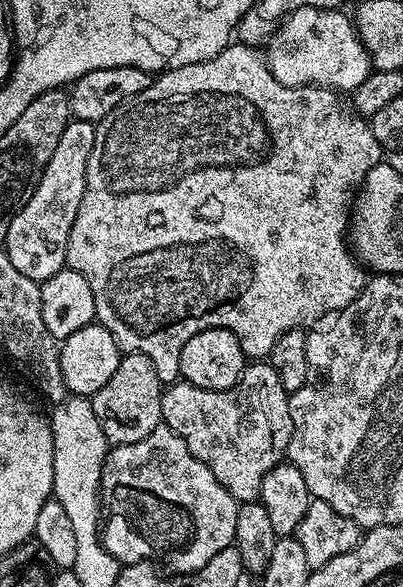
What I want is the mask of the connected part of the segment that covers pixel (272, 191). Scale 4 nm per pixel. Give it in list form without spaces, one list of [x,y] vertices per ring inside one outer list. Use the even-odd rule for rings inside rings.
[[[231,44],[225,50],[220,51],[212,60],[204,60],[200,64],[184,64],[175,70],[167,70],[159,73],[157,77],[151,81],[148,88],[144,88],[144,92],[140,92],[136,96],[132,96],[128,100],[124,100],[124,104],[120,104],[112,112],[108,112],[108,116],[104,116],[104,120],[96,123],[94,131],[96,132],[96,140],[92,144],[92,156],[88,156],[88,172],[86,173],[86,183],[84,184],[84,200],[80,200],[80,212],[76,212],[76,220],[72,224],[72,232],[68,236],[68,248],[66,249],[66,266],[69,269],[80,272],[80,276],[84,276],[84,280],[88,280],[88,288],[92,288],[92,296],[94,297],[94,316],[95,319],[108,332],[112,332],[112,336],[118,341],[119,347],[126,352],[137,352],[148,356],[152,360],[152,364],[156,368],[156,372],[160,376],[160,380],[164,384],[170,384],[175,381],[176,366],[175,359],[184,348],[184,344],[188,344],[188,340],[192,340],[192,336],[196,336],[196,332],[204,332],[212,328],[224,328],[230,330],[242,345],[242,351],[246,354],[247,359],[262,360],[269,355],[270,350],[276,344],[276,340],[280,336],[284,336],[286,330],[300,330],[303,328],[313,327],[315,324],[321,323],[327,316],[333,315],[335,312],[342,310],[351,302],[356,300],[356,296],[361,292],[363,286],[368,281],[368,274],[361,270],[359,259],[353,253],[346,251],[346,238],[348,242],[348,226],[346,230],[346,197],[350,194],[353,186],[361,187],[363,185],[366,173],[375,169],[378,163],[383,161],[384,151],[376,140],[376,136],[370,130],[370,124],[367,119],[361,116],[355,116],[353,113],[346,114],[346,110],[342,107],[339,91],[333,88],[323,88],[320,86],[285,86],[280,84],[280,80],[276,80],[276,76],[272,76],[272,72],[266,67],[263,55],[258,54],[246,44]]]

